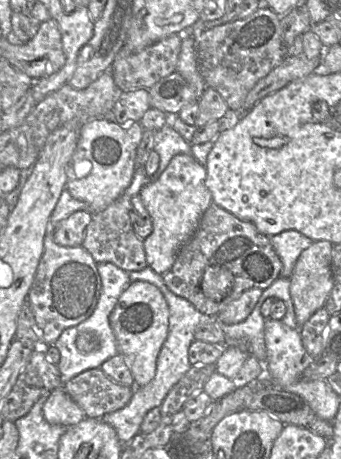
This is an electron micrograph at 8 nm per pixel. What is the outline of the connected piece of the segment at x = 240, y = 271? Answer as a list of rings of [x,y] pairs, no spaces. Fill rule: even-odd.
[[[212,202],[203,214],[194,236],[180,249],[172,267],[162,277],[166,286],[176,295],[188,300],[198,311],[209,316],[217,316],[231,302],[251,288],[265,290],[280,277],[282,262],[277,255],[270,237],[261,233],[253,223],[238,219],[235,215]],[[219,265],[233,275],[233,286],[228,296],[220,302],[207,298],[201,290],[201,280],[207,266]]]

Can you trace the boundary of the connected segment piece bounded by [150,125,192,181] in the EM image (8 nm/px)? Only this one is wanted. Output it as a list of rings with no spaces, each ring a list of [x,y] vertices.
[[[169,125],[155,132],[154,148],[160,156],[159,168],[150,177],[150,181],[159,178],[167,168],[171,159],[177,154],[191,154],[192,143],[187,142],[175,129]]]

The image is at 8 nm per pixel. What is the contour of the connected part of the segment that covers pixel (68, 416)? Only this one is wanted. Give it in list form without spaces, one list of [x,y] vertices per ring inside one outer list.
[[[64,387],[52,390],[42,407],[42,413],[49,424],[65,427],[76,425],[86,418],[84,411],[69,396]]]

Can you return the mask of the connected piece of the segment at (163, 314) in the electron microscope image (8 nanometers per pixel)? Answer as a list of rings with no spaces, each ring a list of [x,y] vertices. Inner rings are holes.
[[[133,281],[120,295],[110,314],[110,326],[117,348],[130,368],[136,387],[147,385],[155,376],[158,354],[167,338],[169,309],[162,292],[148,281]]]

